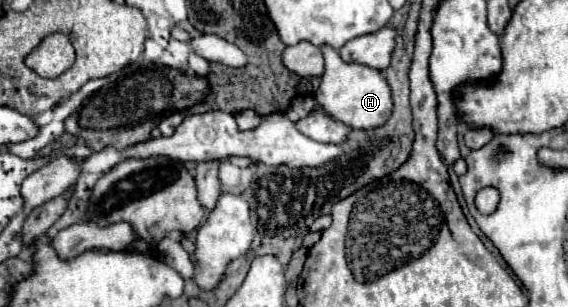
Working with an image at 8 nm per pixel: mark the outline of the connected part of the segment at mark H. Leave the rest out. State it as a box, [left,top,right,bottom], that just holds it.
[316,44,392,130]

